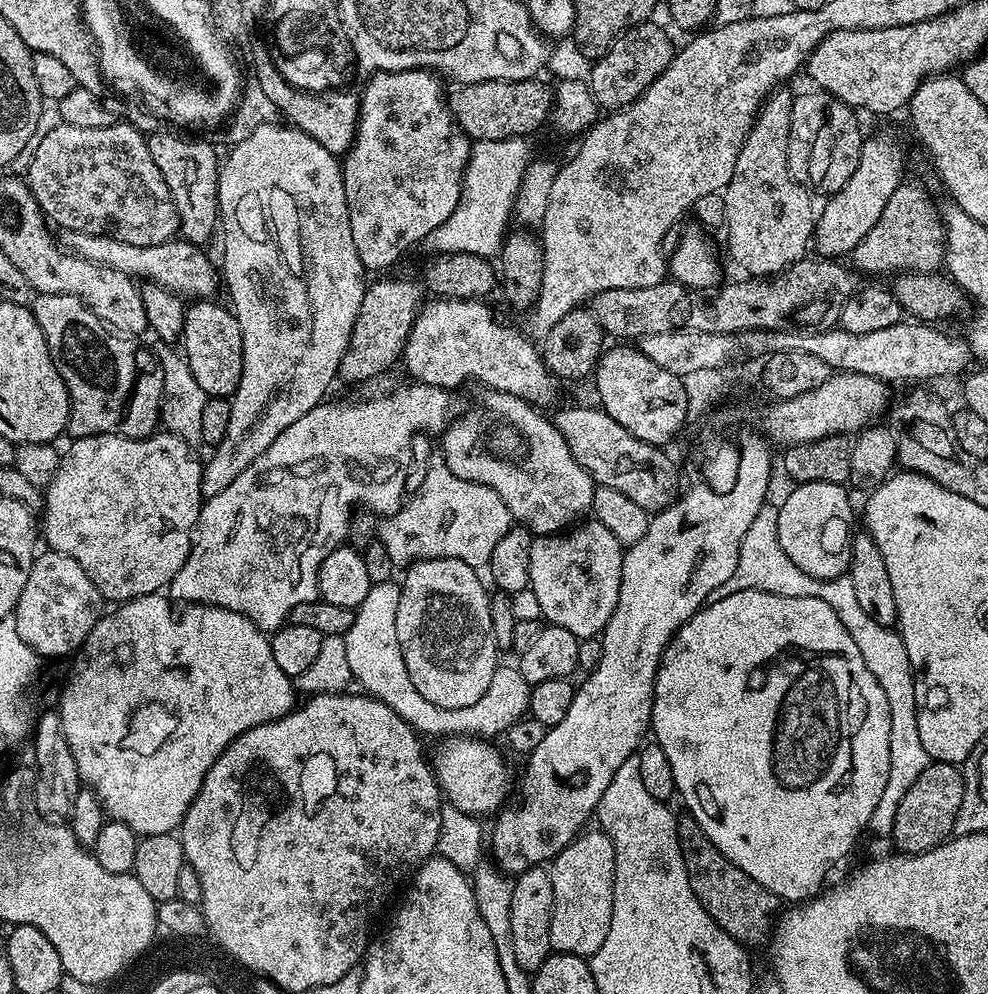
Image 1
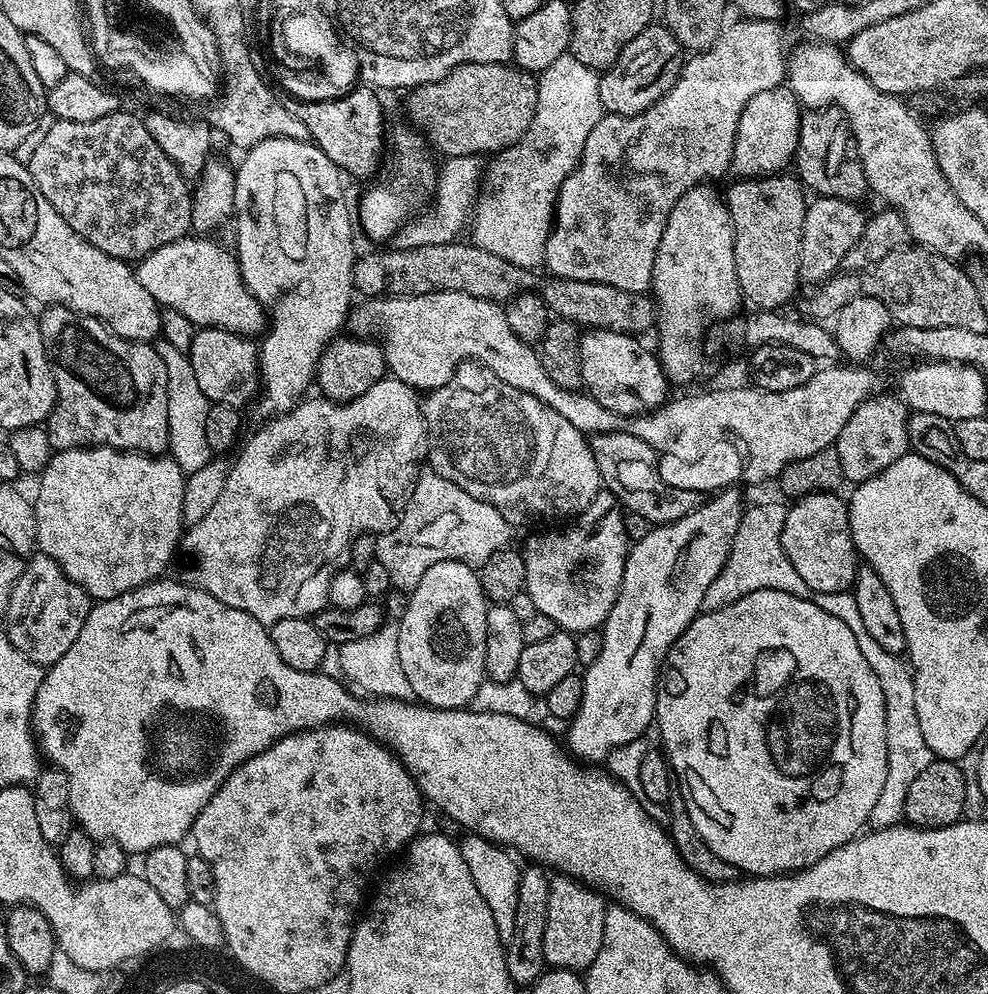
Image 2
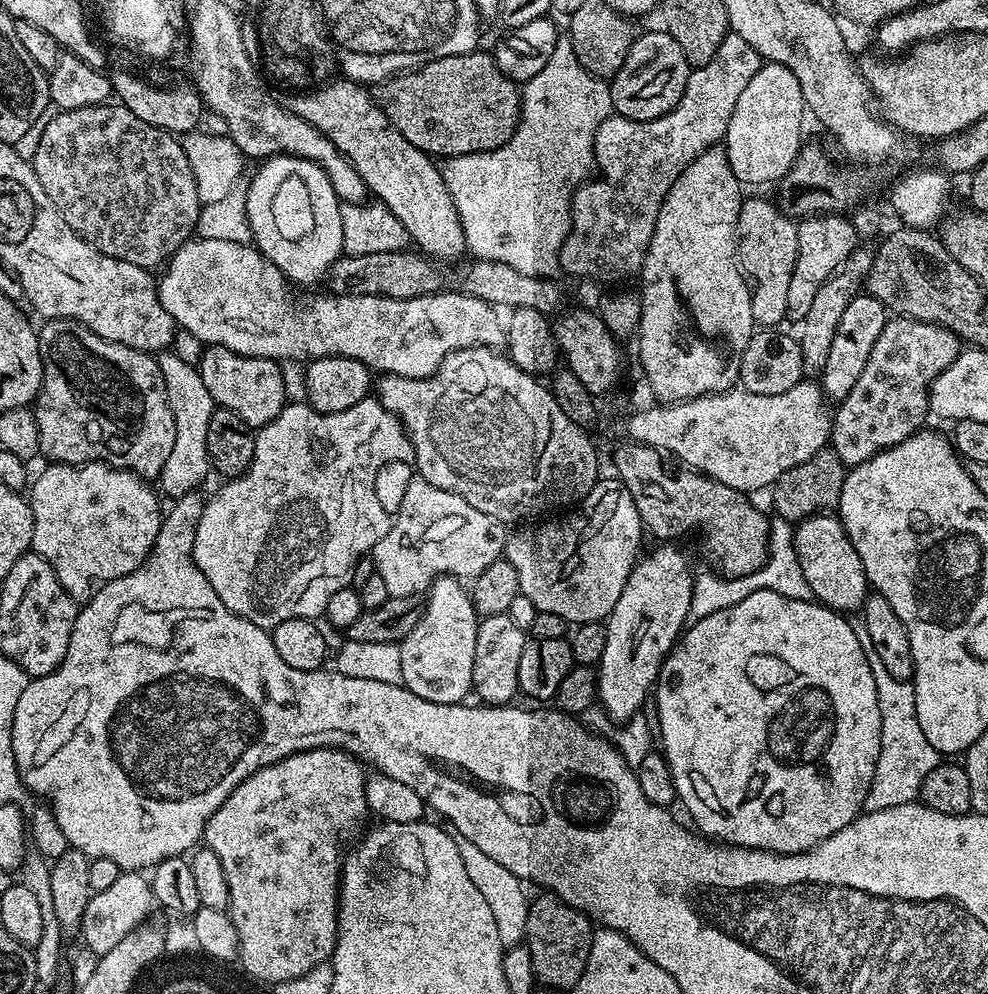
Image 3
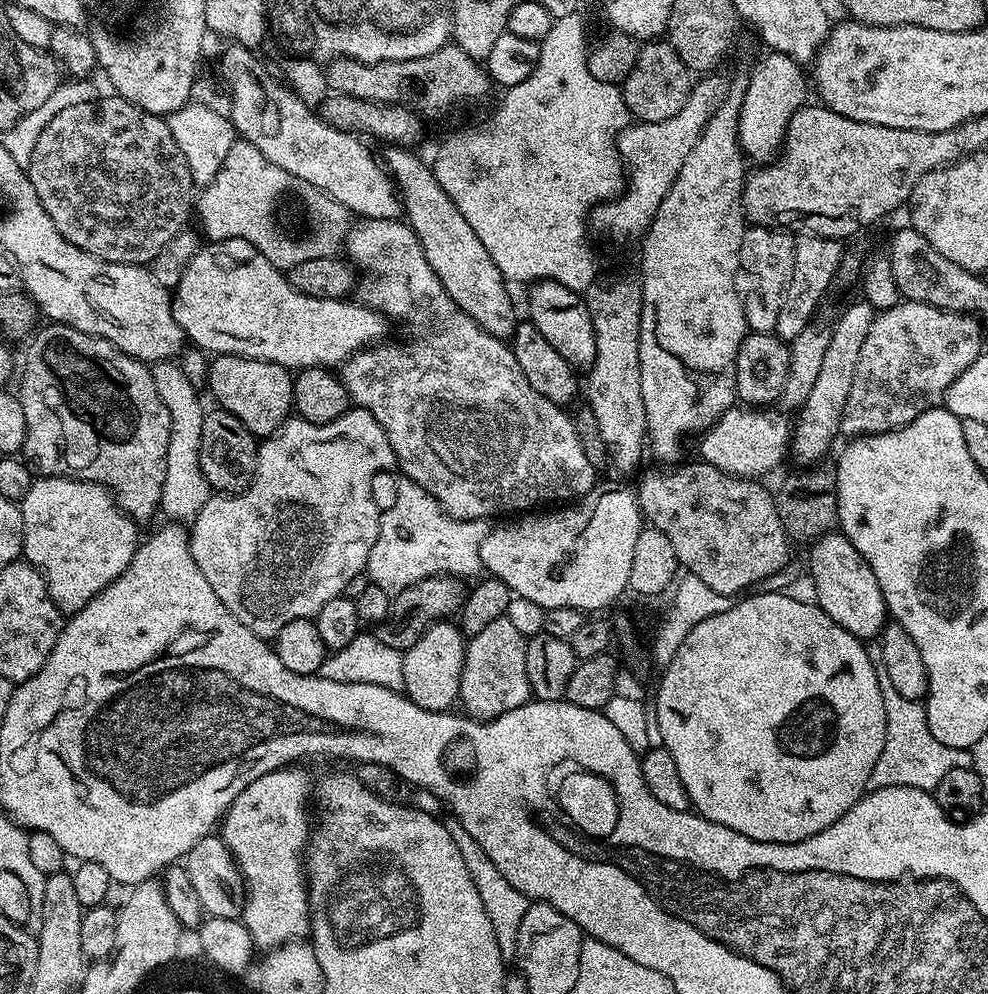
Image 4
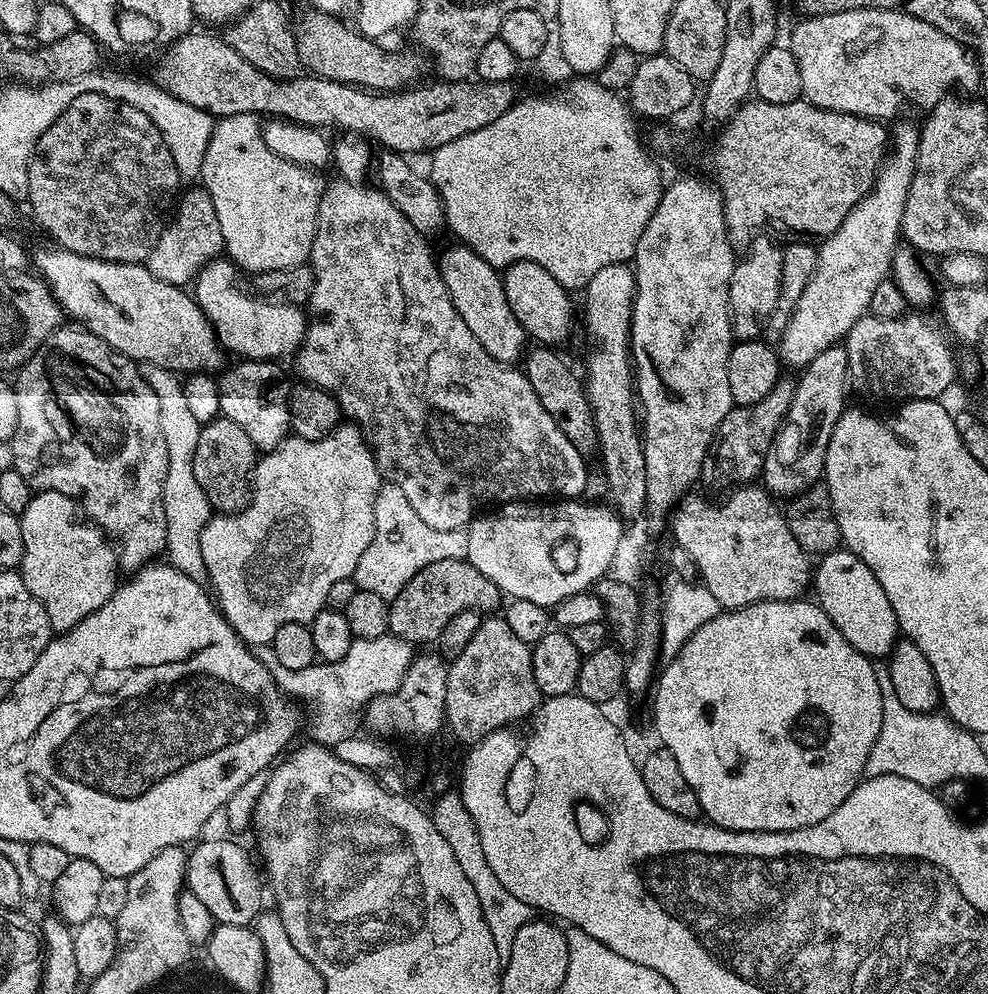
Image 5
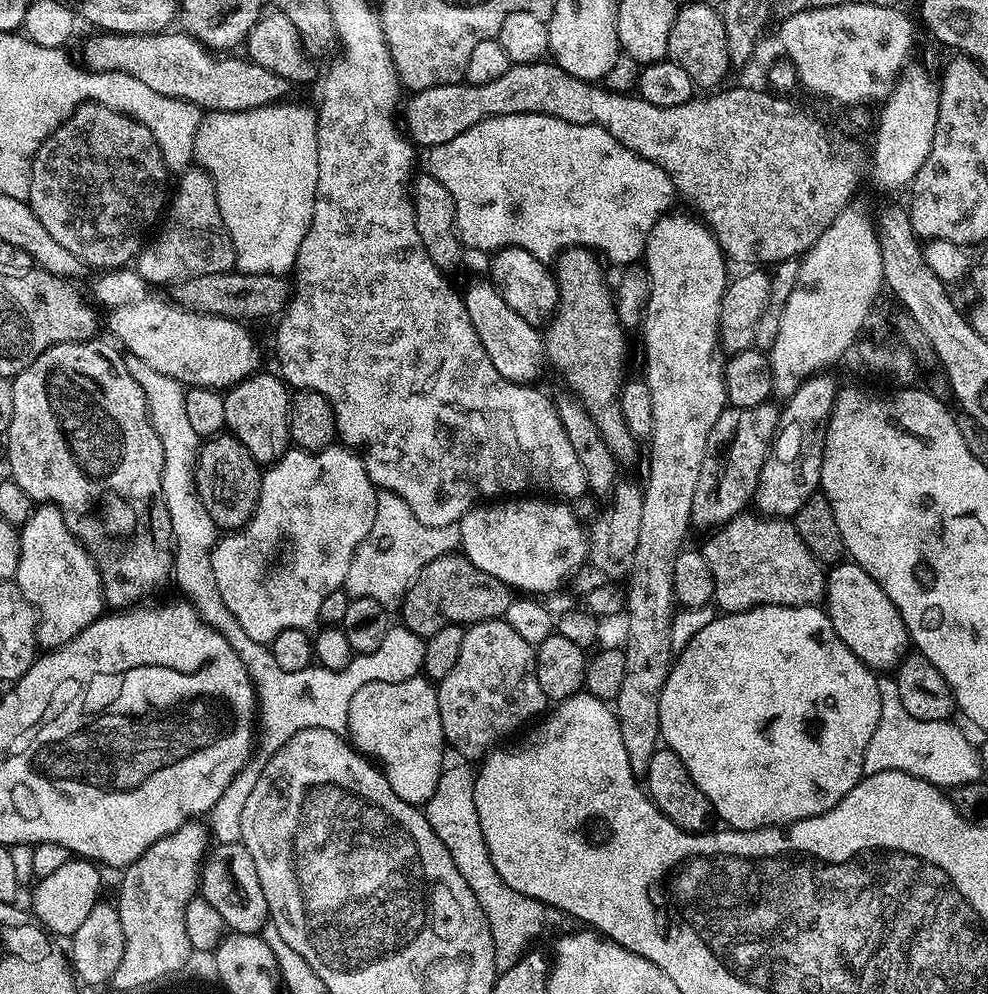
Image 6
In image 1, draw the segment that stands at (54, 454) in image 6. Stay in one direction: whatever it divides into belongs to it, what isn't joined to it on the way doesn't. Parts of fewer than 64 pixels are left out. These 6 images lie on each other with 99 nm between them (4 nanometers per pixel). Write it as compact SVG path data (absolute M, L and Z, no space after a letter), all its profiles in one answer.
M40 294L30 307L68 391L72 409L67 435L114 434L135 440L153 435L160 424L162 370L151 351L139 348L135 339L117 334L70 294Z

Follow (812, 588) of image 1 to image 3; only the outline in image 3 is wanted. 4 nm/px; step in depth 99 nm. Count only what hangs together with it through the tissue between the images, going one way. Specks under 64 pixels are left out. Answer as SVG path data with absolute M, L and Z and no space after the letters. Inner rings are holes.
M776 518L771 521L768 529L768 560L752 574L727 577L715 571L712 571L713 573L697 571L692 582L689 621L707 618L710 614L714 614L714 610L726 610L726 606L734 606L734 602L742 602L742 598L747 598L749 594L754 594L758 590L774 590L786 598L812 600L813 594L810 586L806 586L802 566L798 566L798 554L792 541L793 531L793 525L787 520ZM853 619L851 626L862 646L862 654L866 654L866 662L870 662L874 686L878 690L878 710L882 714L880 753L874 766L874 778L868 797L864 800L863 811L873 812L886 810L890 806L911 804L919 797L922 782L926 782L926 774L930 774L934 766L942 763L942 754L934 750L930 742L926 742L926 734L922 734L922 726L918 726L918 710L914 706L914 690L911 683L894 678L886 670L886 666L882 666L863 619Z

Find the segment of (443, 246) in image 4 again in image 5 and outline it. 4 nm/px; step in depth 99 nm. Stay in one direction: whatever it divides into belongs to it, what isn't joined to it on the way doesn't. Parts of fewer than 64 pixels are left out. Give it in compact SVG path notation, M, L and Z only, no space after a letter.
M461 242L452 243L454 244L444 253L439 253L438 263L442 282L458 314L462 314L462 322L470 326L470 334L474 334L474 338L482 342L482 346L494 359L501 360L507 365L516 362L516 359L519 361L526 352L526 347L524 348L526 333L518 318L514 318L514 310L510 310L501 273L468 245Z

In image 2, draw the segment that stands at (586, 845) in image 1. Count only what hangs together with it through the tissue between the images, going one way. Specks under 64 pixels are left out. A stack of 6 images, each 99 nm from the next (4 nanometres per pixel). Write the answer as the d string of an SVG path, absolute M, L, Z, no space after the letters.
M563 874L549 879L549 904L542 934L542 954L549 969L565 968L567 972L583 973L592 965L594 958L598 958L598 950L602 950L605 907L605 897L595 888Z

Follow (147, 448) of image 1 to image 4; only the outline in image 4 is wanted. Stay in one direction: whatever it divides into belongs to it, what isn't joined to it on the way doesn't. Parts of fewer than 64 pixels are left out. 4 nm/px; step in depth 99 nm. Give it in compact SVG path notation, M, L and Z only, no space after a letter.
M63 474L40 476L33 479L19 505L24 523L23 559L39 568L61 613L82 611L130 566L138 547L137 521L116 505L112 493L101 484Z

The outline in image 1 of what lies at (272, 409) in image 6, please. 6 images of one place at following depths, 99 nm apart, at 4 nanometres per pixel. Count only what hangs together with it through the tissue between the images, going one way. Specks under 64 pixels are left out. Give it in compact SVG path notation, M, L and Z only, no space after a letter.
M215 299L198 300L187 305L184 313L182 355L190 370L210 398L228 398L242 378L242 330L236 315Z

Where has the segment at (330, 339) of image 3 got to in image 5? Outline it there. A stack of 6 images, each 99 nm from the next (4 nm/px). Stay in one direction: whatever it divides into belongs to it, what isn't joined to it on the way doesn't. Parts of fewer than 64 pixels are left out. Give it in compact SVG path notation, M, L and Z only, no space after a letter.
M217 258L209 261L206 267L196 275L194 281L196 305L211 322L221 349L229 353L237 352L237 357L245 360L275 361L280 358L276 356L291 357L308 332L310 320L305 309L294 304L265 298L251 291L248 293L240 285L240 276L242 277L241 269L231 260Z

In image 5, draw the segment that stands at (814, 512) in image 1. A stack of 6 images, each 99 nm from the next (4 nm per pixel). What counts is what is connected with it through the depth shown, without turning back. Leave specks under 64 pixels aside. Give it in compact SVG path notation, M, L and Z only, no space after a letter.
M847 550L825 552L814 568L814 588L815 584L815 603L820 605L820 609L828 615L830 622L834 622L842 638L854 646L854 650L869 658L884 658L891 653L898 639L894 606L890 606L886 590L878 586L874 570L870 570L862 558Z

